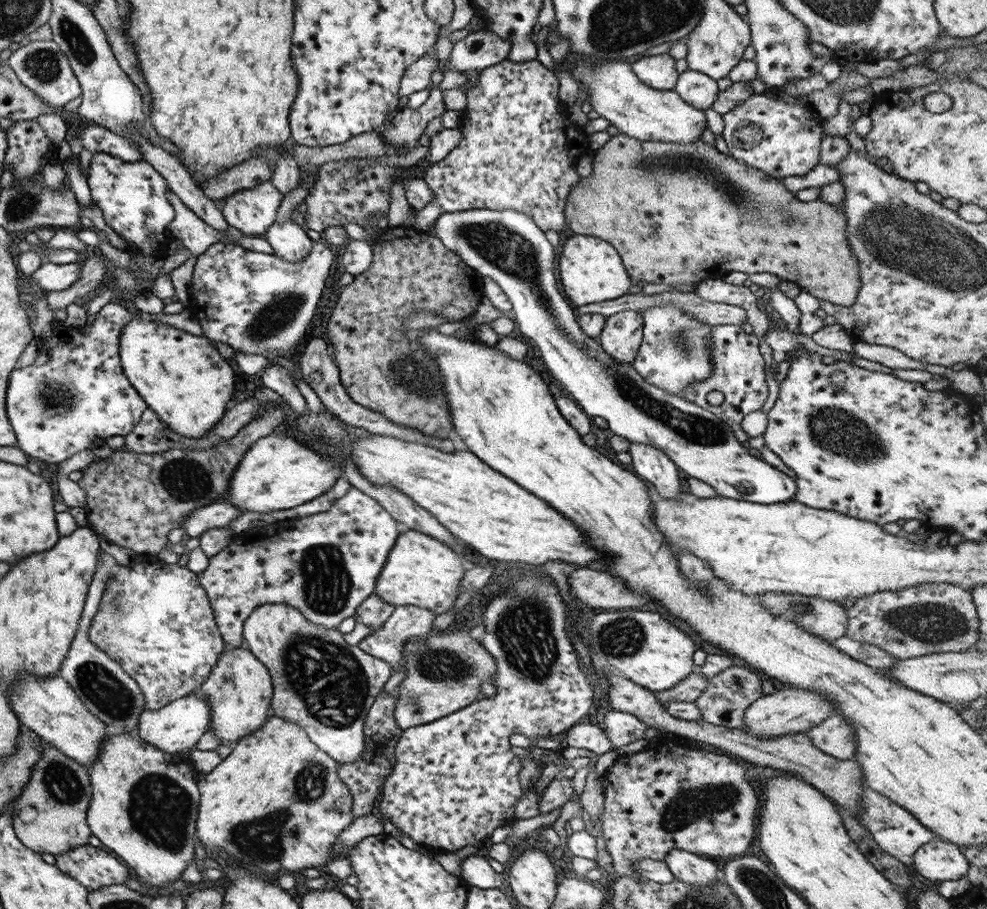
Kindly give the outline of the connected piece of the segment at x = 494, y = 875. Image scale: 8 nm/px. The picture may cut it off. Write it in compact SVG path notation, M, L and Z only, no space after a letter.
M469 855L458 859L461 862L461 864L459 864L459 869L461 869L460 876L462 876L462 881L465 884L468 884L468 886L477 887L481 890L487 890L499 889L499 886L503 884L503 878L501 877L501 873L493 871L493 868L491 868L491 866L489 866L487 861L485 860L485 856Z

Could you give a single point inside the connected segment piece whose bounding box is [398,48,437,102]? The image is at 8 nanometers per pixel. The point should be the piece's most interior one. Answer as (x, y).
(416, 77)

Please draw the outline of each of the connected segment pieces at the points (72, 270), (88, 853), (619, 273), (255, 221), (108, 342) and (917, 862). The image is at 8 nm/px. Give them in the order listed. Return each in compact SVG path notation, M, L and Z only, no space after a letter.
M45 261L30 275L30 279L43 291L62 291L76 279L77 268L73 263L67 266Z
M89 844L79 845L54 858L54 865L82 884L87 892L103 886L123 885L126 880L132 879L125 866L121 866L119 860L105 848L102 850Z
M573 235L567 238L561 246L557 268L563 292L576 306L619 298L633 284L617 252L607 242L593 236Z
M265 181L251 189L236 190L221 200L219 209L225 222L240 230L243 235L262 236L275 223L275 211L282 192Z
M113 300L105 303L84 328L61 325L53 328L49 335L35 336L39 354L45 354L49 359L44 364L34 361L29 366L13 369L9 373L5 390L6 417L15 435L16 446L26 455L45 462L59 463L75 452L88 449L93 437L105 441L109 436L124 437L133 430L148 406L127 381L118 355L121 327L132 318L125 304Z
M939 838L917 848L912 856L912 866L915 874L937 883L964 877L969 867L956 844Z

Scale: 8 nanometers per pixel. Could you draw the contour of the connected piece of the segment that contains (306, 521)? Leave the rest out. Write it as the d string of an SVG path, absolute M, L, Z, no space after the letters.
M349 485L347 492L328 511L291 519L291 523L275 528L271 538L269 528L257 526L235 534L227 546L208 557L207 567L196 577L212 608L216 628L229 648L244 647L242 625L254 608L263 604L293 607L307 622L323 630L337 630L339 623L353 616L359 604L373 594L377 576L401 530L401 525L377 499Z

